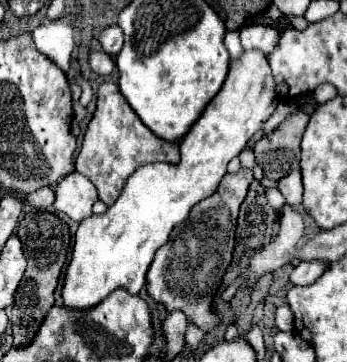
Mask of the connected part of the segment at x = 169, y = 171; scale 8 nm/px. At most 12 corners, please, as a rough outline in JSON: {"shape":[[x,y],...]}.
{"shape":[[270,25],[182,139],[80,223],[64,307],[138,295],[154,253],[216,191],[280,99]]}

